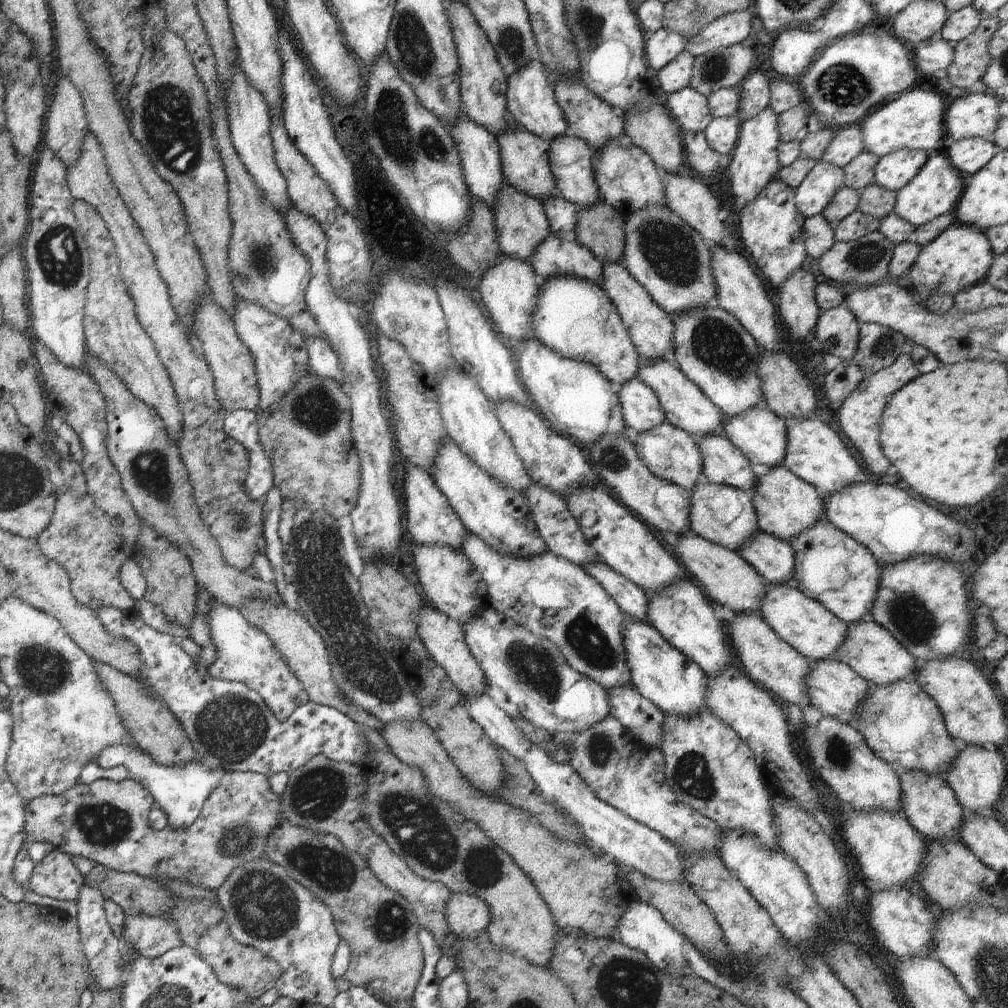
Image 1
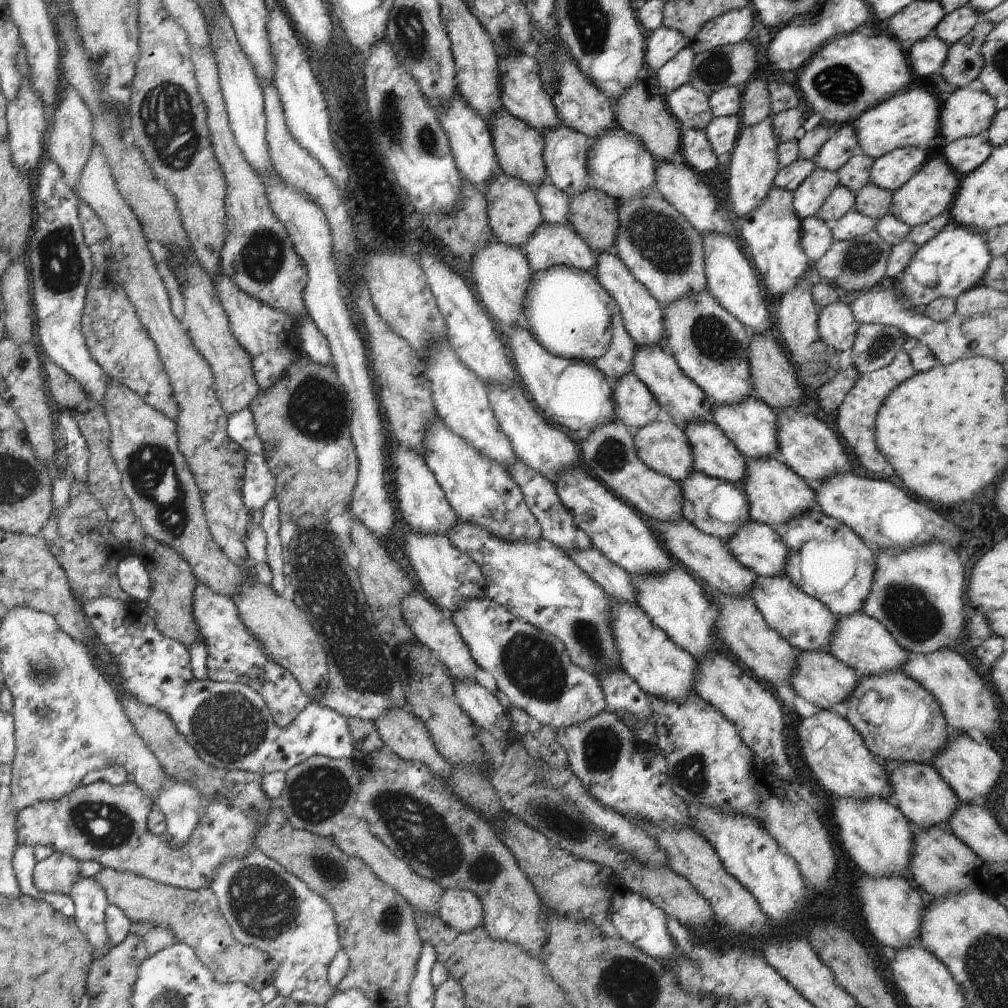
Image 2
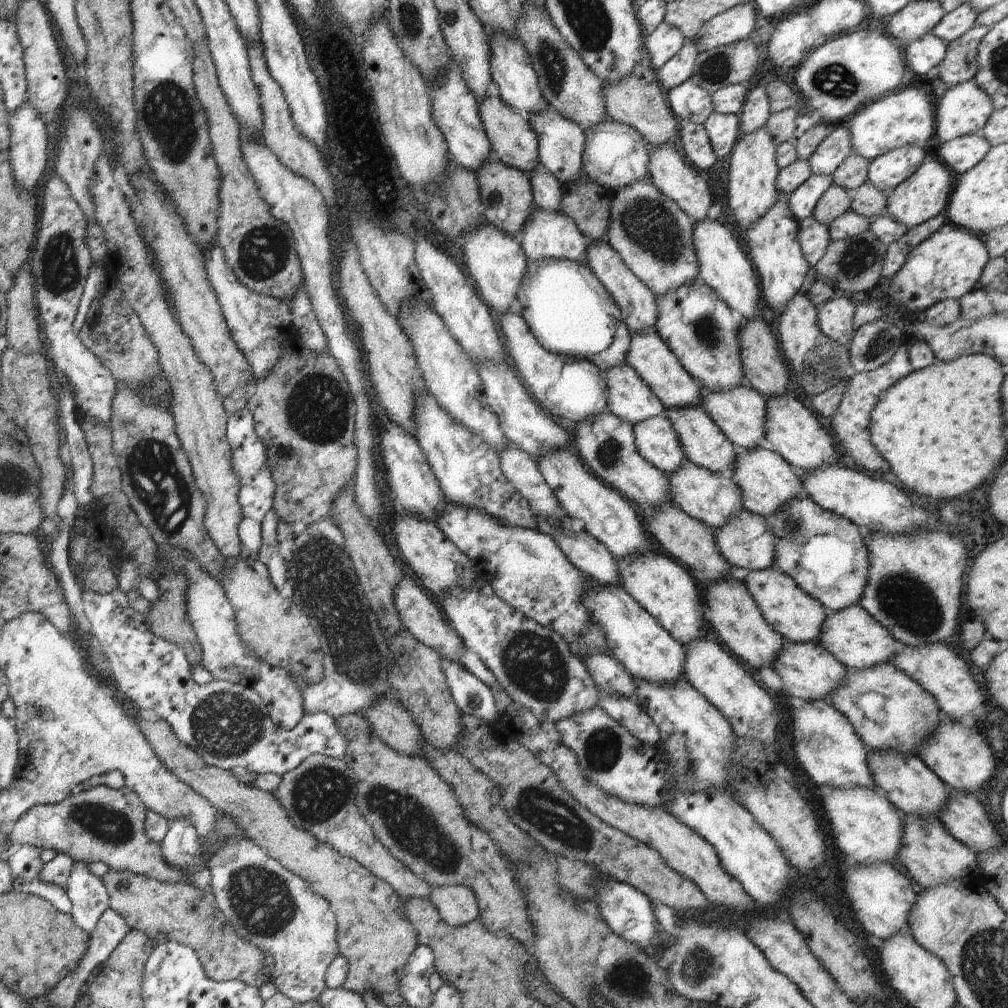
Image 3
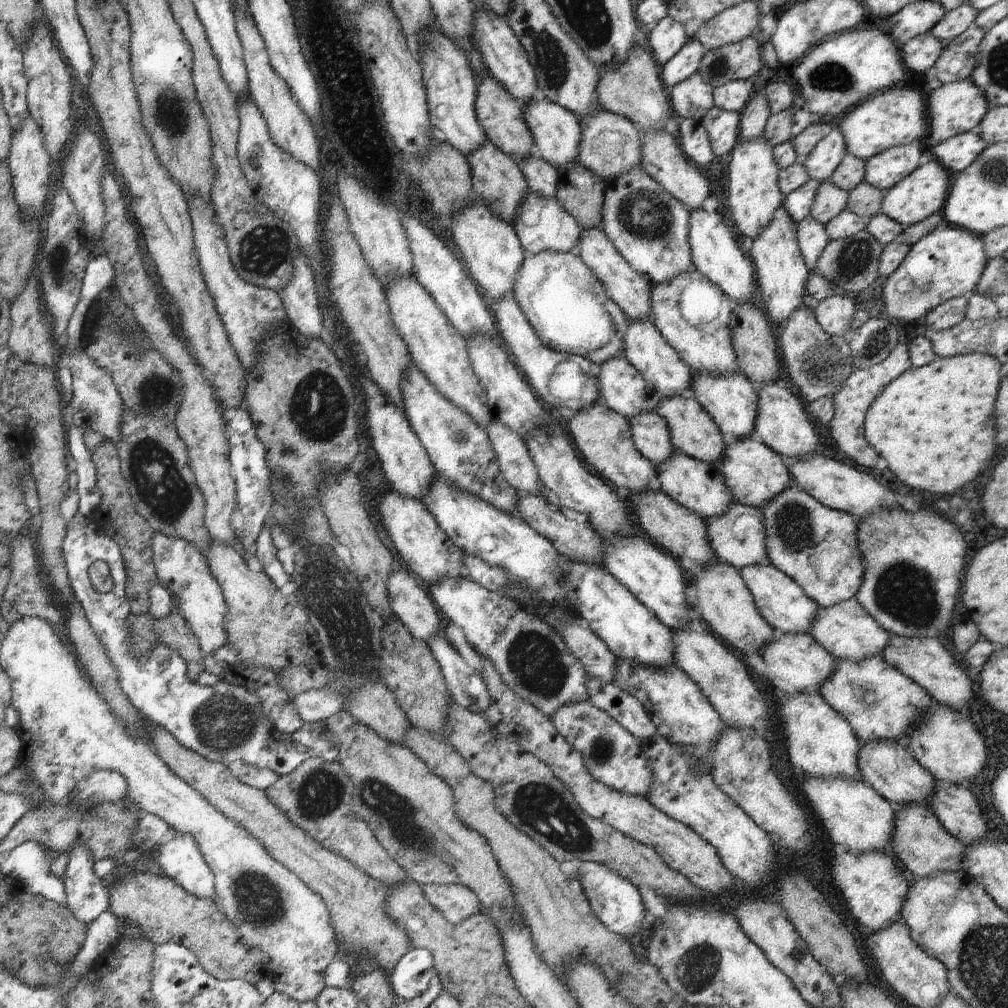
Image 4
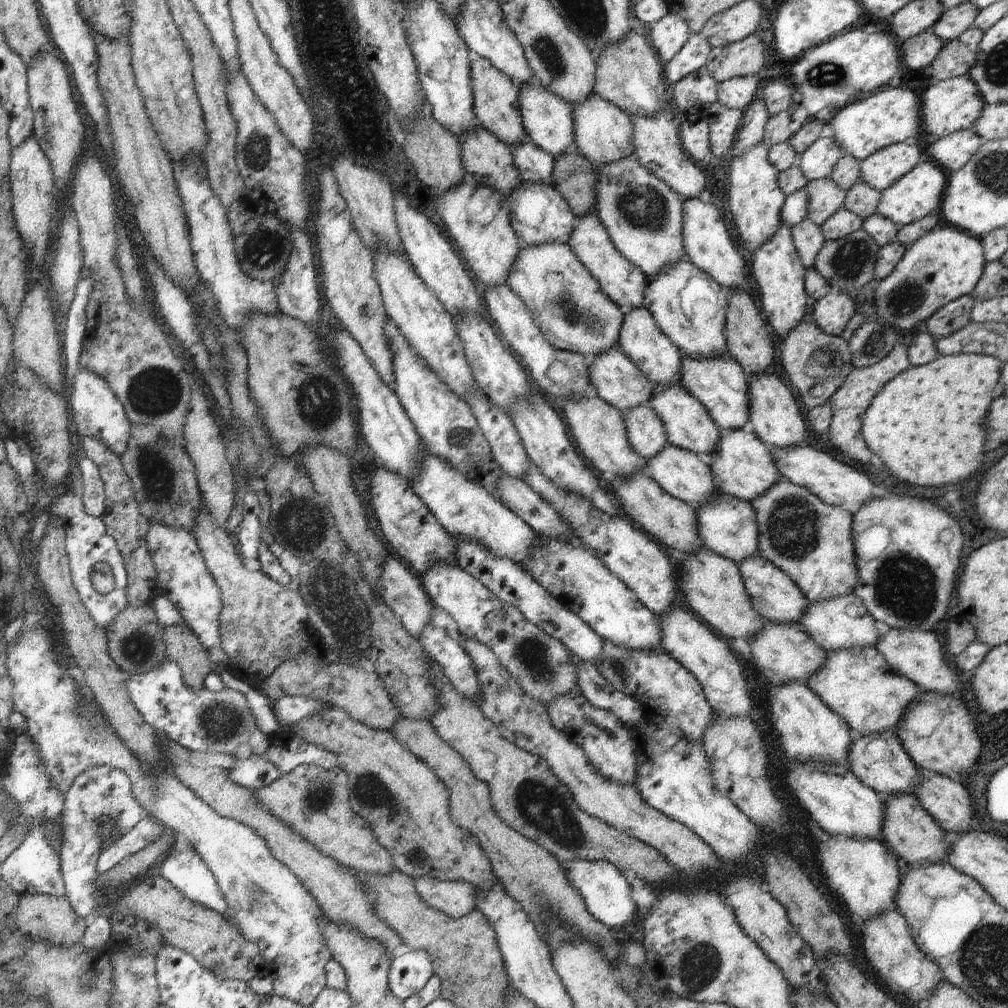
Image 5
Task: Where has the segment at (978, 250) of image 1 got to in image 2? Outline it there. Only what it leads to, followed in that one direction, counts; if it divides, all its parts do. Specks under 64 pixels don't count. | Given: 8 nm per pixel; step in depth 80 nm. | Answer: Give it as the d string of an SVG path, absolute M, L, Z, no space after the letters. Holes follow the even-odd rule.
M950 220L932 240L918 247L904 272L899 274L899 287L896 290L910 301L912 307L920 310L942 297L956 300L963 292L982 284L984 273L992 259L981 232Z

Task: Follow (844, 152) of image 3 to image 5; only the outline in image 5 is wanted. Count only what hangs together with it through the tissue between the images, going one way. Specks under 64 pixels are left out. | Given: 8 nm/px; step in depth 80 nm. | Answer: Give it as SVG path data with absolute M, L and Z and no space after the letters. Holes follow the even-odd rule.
M822 137L816 140L812 146L809 146L801 155L798 156L797 165L800 167L802 174L809 180L829 178L834 170L834 165L842 158L841 146L832 137Z

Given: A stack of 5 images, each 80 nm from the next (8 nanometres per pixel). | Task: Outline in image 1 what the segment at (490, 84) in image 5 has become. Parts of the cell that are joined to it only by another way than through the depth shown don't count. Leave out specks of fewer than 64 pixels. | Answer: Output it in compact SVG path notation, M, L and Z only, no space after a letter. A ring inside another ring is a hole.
M524 128L510 129L500 133L497 138L501 156L504 180L516 190L524 191L524 194L538 198L547 199L558 194L555 186L555 178L549 164L550 142Z

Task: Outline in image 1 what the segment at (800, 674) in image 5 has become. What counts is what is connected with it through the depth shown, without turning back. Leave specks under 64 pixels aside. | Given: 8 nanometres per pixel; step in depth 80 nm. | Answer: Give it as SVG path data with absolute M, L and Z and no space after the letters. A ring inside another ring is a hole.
M835 658L810 661L807 674L807 695L810 704L821 710L823 716L833 716L840 722L848 723L855 715L859 702L865 699L869 684L852 668Z

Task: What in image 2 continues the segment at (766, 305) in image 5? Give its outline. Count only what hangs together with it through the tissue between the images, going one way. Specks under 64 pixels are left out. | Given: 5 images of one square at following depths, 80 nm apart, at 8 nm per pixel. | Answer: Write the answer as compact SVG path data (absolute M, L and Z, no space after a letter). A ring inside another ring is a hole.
M772 187L765 201L750 216L740 218L740 236L748 244L753 264L760 272L769 296L791 291L808 270L808 257L801 245L801 218L793 206L794 192Z

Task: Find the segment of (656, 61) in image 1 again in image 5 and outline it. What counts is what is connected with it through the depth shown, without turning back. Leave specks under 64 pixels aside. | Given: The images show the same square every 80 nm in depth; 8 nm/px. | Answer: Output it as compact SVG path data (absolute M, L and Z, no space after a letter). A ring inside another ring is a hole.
M668 13L649 27L651 47L657 52L662 64L672 60L688 42L691 30L676 13Z

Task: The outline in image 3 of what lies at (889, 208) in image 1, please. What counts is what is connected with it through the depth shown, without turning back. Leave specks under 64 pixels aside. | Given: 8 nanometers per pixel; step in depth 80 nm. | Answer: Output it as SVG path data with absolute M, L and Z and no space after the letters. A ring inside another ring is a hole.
M867 180L851 193L850 209L860 216L873 220L885 213L888 197L893 193L893 189L881 191Z

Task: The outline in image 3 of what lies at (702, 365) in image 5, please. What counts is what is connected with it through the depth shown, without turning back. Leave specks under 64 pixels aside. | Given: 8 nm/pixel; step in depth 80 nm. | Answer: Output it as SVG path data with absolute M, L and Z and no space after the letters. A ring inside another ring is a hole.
M701 385L700 406L728 437L736 448L744 450L766 445L765 420L767 419L766 398L751 385L738 385L729 391L713 391Z

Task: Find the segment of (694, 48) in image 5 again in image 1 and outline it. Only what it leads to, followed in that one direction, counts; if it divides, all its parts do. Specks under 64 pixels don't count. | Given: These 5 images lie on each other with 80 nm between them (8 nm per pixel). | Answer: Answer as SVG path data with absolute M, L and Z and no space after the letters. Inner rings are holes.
M684 50L661 68L657 74L659 87L670 93L688 87L692 80L693 59L693 56Z

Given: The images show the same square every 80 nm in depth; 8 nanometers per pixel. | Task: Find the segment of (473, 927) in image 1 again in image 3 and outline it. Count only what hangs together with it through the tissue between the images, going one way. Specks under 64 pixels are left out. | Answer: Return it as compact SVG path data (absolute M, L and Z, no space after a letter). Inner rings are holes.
M432 887L427 899L436 907L440 918L453 927L464 926L481 916L476 895L468 887Z

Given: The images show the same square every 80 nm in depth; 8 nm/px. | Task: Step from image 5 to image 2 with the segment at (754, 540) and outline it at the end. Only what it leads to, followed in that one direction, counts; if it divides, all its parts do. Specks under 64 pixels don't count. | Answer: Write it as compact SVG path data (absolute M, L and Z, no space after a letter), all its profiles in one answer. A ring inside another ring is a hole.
M750 518L724 544L742 566L752 569L757 576L784 573L788 547L770 525Z

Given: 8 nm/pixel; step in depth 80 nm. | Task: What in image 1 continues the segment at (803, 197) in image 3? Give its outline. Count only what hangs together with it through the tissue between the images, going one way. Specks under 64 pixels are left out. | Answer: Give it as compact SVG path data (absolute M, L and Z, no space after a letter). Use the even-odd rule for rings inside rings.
M817 161L816 166L808 173L802 184L795 190L795 203L797 209L810 218L820 215L821 212L831 203L836 191L843 186L844 171L833 164Z

